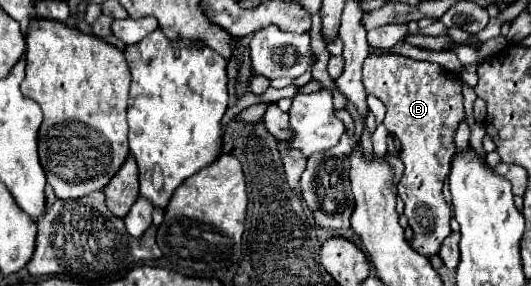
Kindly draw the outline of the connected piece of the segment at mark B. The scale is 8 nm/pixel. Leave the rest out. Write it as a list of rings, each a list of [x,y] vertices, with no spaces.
[[[370,55],[364,61],[362,69],[362,81],[366,87],[368,95],[376,95],[384,105],[386,105],[386,117],[384,125],[390,135],[400,139],[402,149],[400,149],[400,161],[404,163],[404,173],[398,183],[398,197],[404,201],[404,215],[408,217],[410,227],[414,229],[414,239],[412,247],[422,253],[424,257],[430,257],[438,253],[440,243],[450,235],[450,207],[446,205],[442,197],[442,185],[446,181],[448,169],[450,169],[450,159],[456,153],[456,143],[454,135],[458,129],[458,123],[464,119],[464,105],[462,105],[462,91],[460,85],[446,79],[442,75],[442,67],[430,61],[416,61],[412,57],[404,55]]]

